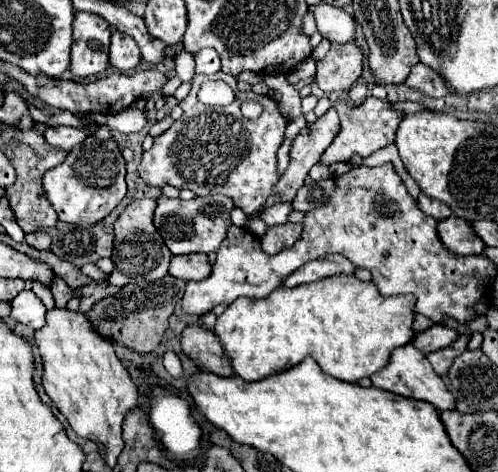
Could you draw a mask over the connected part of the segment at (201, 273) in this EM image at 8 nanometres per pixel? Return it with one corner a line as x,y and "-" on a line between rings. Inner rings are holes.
204,253
180,255
180,257
174,255
170,261
170,275
182,281
202,281
210,273
212,273
212,265
208,261
208,255

